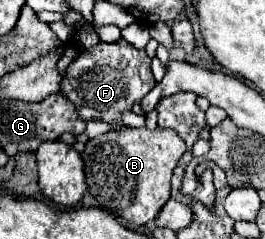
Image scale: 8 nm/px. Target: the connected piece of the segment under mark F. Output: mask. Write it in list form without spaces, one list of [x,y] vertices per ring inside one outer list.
[[[118,40],[114,44],[100,42],[82,50],[80,56],[68,66],[60,92],[72,100],[84,120],[104,120],[118,130],[122,112],[130,110],[132,104],[138,104],[154,88],[154,84],[146,52],[132,48],[126,40]]]

